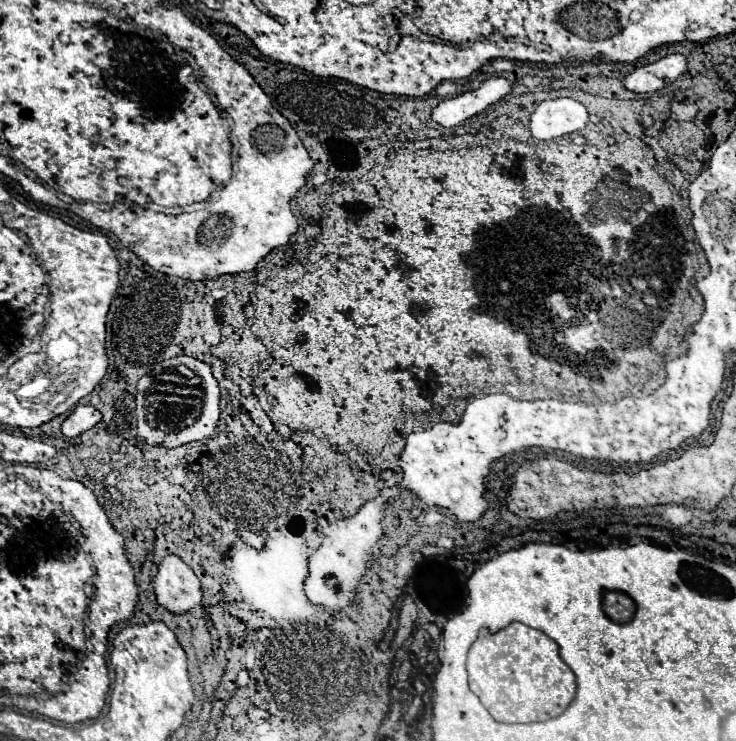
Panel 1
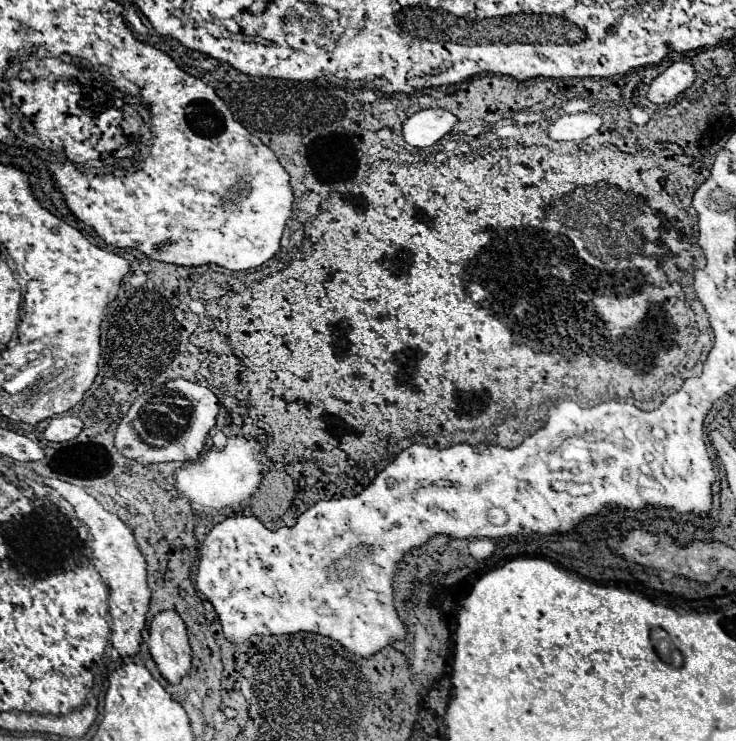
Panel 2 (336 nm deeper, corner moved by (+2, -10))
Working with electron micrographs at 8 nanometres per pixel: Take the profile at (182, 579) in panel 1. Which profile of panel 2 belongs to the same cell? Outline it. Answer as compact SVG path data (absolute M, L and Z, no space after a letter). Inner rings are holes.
M162 610L150 624L148 648L160 674L176 684L190 670L190 644L184 620L176 610Z

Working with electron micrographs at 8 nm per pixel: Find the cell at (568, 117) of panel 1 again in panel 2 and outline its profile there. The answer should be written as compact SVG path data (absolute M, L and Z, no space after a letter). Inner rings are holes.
M582 112L582 114L564 114L558 120L554 120L548 128L548 134L556 142L566 142L566 140L582 140L598 132L602 126L600 116L592 112Z

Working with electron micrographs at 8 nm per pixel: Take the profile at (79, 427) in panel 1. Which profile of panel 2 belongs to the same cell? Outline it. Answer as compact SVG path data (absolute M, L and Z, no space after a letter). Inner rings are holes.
M56 416L50 420L48 428L44 430L46 440L50 442L68 442L72 438L76 438L84 428L84 422L80 418L74 416Z

